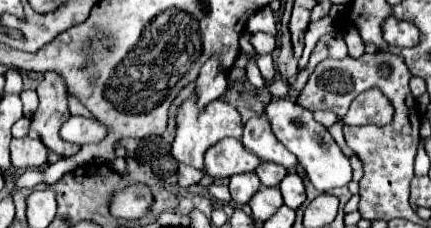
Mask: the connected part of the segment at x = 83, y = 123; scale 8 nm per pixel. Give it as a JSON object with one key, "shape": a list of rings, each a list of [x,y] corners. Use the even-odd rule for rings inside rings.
{"shape":[[[70,117],[62,131],[62,139],[86,145],[86,143],[100,143],[108,135],[108,127],[92,117]]]}

